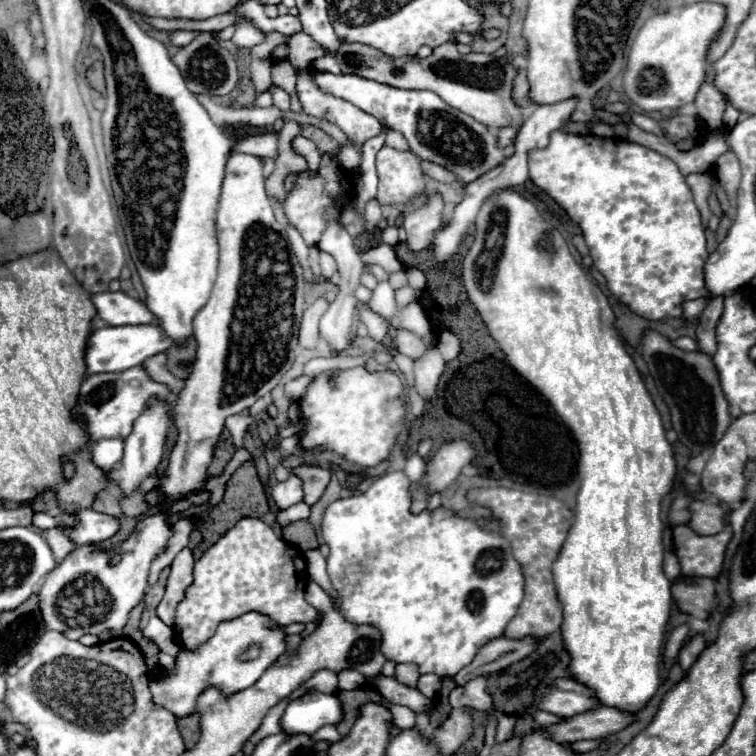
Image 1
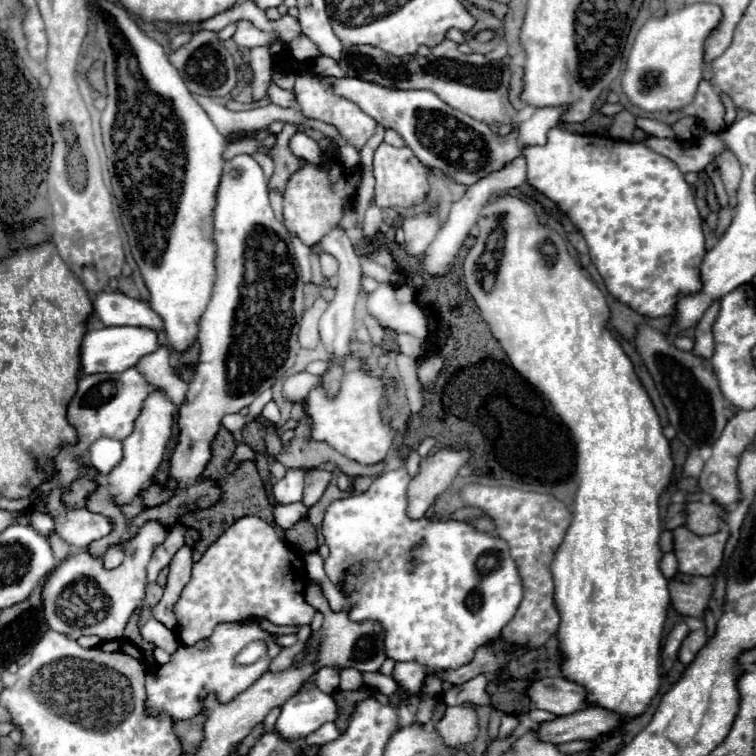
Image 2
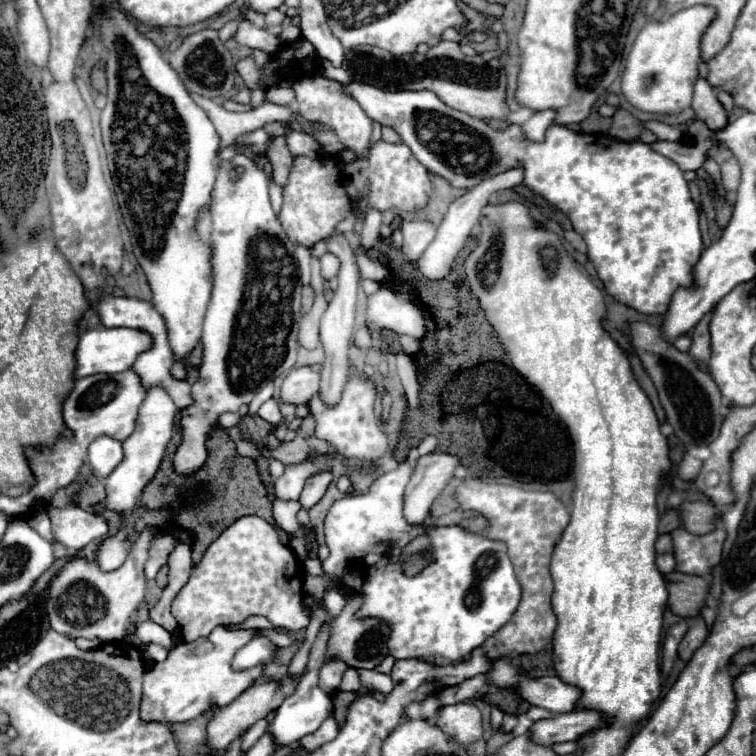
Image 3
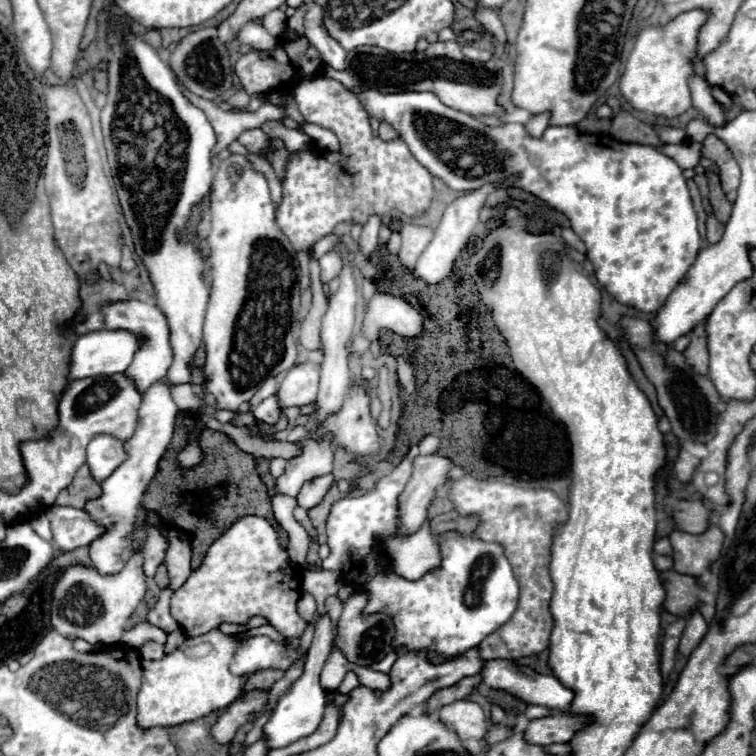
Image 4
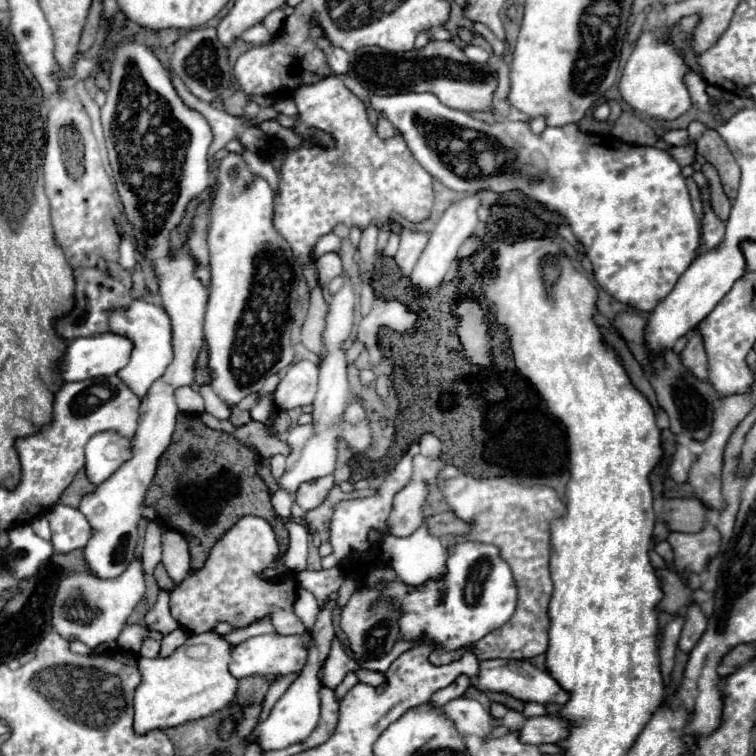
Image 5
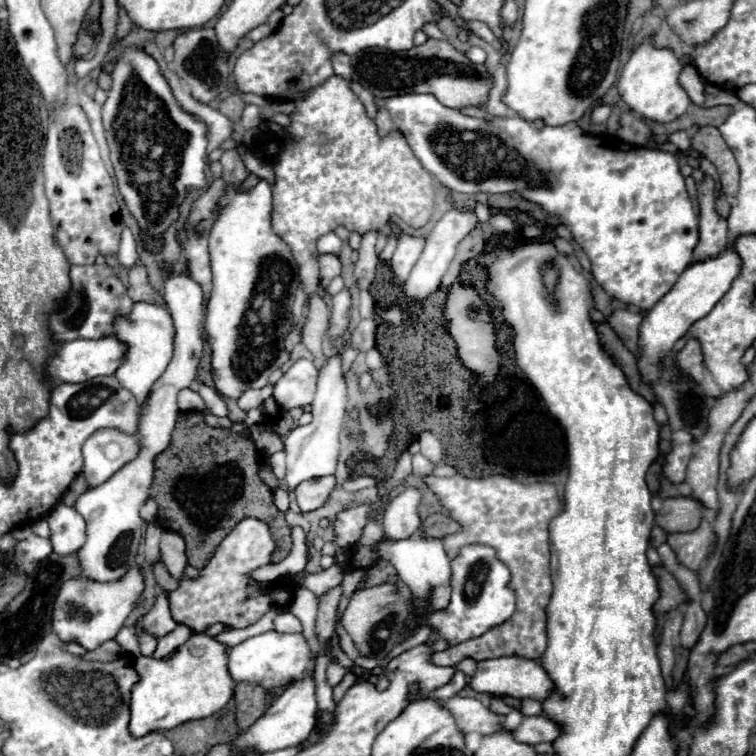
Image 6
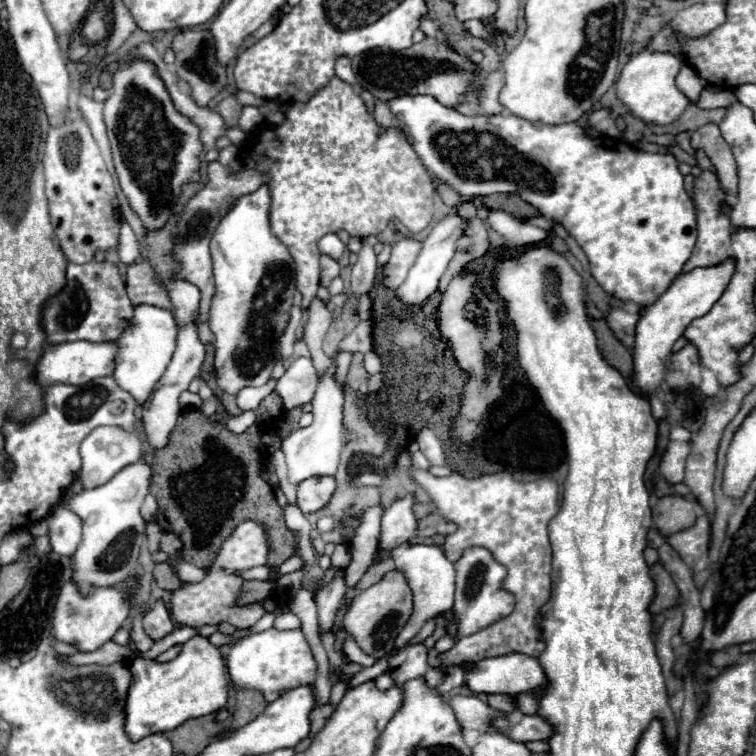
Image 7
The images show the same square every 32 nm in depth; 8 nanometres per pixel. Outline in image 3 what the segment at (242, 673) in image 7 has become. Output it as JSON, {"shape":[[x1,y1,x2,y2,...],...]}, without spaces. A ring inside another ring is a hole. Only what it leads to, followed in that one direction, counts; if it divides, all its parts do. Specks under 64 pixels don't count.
{"shape":[[258,636,256,640,250,640,242,650,238,650,232,664,236,670,244,670,244,668,256,666,260,662,268,664,274,658,272,648,274,648,274,644,266,636]]}

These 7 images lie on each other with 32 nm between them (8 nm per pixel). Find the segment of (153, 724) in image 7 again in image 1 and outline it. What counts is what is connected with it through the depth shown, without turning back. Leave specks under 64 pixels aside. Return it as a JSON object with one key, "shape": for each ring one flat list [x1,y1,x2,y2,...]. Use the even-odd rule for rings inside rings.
{"shape":[[246,612,238,618,222,622,218,626,216,634,212,636,212,640,208,640,208,644,202,644,196,652,180,650,176,656,176,670,164,672,162,678,154,678,150,682,152,700,154,700,154,704,168,708,178,718,190,716,190,714,194,714,194,708,196,708,196,696,204,688,214,686,214,688,222,690,224,694,234,694,244,688,250,688,258,682,262,672,270,664,274,664,284,652,286,652,284,626,280,626,266,614],[250,646,258,646,260,656,254,660,240,660,240,656]]}

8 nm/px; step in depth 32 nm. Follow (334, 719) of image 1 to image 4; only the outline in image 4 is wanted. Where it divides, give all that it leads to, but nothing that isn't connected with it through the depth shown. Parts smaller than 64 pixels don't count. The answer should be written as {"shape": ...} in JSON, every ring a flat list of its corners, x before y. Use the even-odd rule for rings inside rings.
{"shape":[[324,616,324,618,320,618,316,622,316,634,314,634,314,642,312,642,310,652,308,652,304,674,292,684,292,688,288,690,288,694,284,694,280,698,280,702,272,710,272,716,270,716,268,724,264,726,264,736,268,740,268,746,270,748,288,746,288,744,292,744,292,742,296,742,296,740,312,734,318,728,318,724,322,722,324,708,326,708,326,696,324,696,324,690,318,684,318,676,320,676,322,664,326,662,326,658,330,654,332,638,334,638,332,622,330,622,328,616]]}

